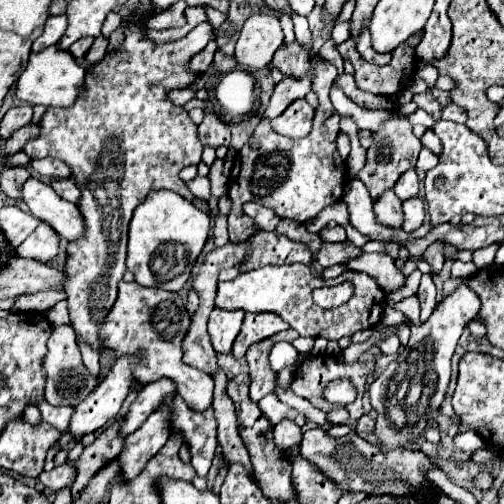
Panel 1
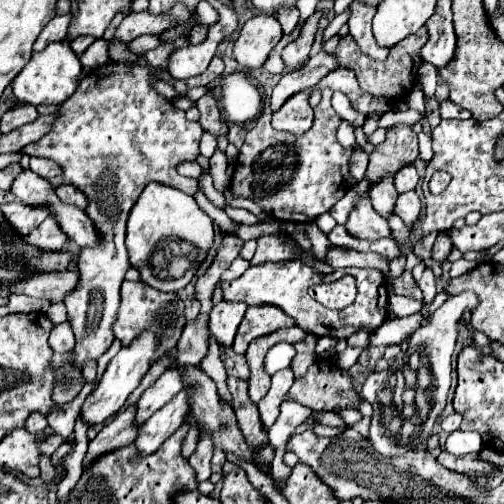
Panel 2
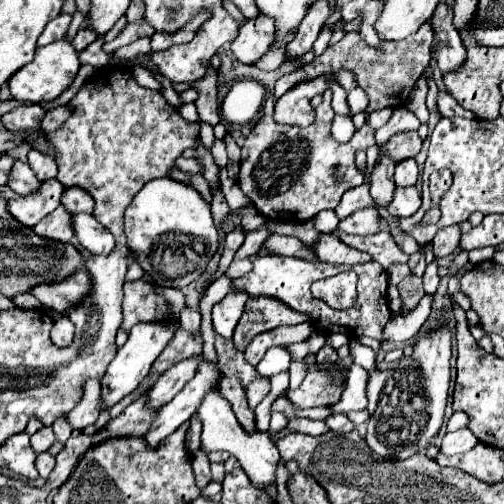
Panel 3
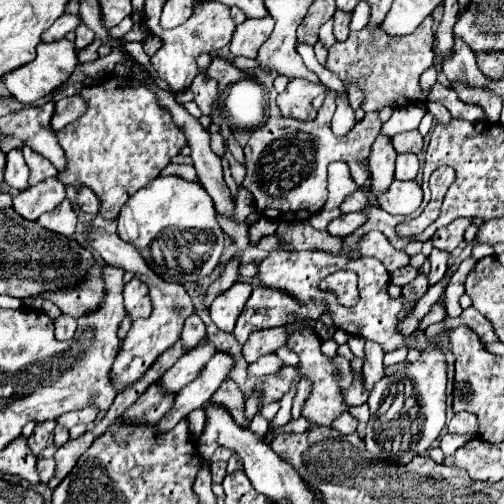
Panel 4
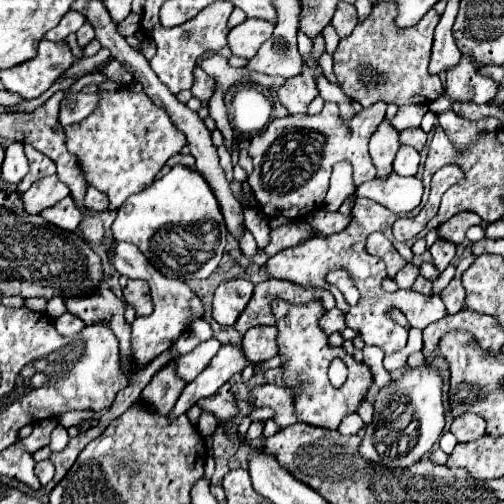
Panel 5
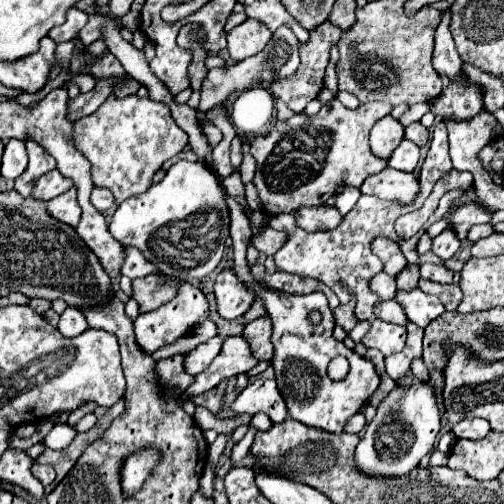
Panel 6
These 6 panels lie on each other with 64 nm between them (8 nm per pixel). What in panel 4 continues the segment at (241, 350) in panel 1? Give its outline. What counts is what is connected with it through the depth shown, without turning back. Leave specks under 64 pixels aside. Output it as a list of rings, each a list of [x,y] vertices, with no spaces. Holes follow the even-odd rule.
[[[256,286],[250,300],[246,302],[242,316],[236,322],[234,336],[240,344],[244,344],[254,330],[276,328],[292,322],[290,316],[306,316],[310,320],[318,320],[326,308],[326,302],[308,302],[300,304],[294,296],[280,292],[280,288],[260,288]]]

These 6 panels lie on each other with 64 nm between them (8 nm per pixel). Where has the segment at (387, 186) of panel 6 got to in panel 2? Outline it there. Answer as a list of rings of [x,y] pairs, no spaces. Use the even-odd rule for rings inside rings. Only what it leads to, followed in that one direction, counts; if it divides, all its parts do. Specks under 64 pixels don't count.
[[[414,190],[398,194],[394,214],[398,214],[406,226],[412,226],[412,222],[420,216],[420,198],[416,196]]]

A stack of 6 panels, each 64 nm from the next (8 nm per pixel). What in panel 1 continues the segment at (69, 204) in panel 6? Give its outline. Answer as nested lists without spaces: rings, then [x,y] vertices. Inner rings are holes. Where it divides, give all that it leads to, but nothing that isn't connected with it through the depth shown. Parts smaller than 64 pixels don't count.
[[[42,222],[24,240],[24,244],[20,244],[20,248],[16,248],[16,254],[20,258],[32,258],[32,260],[38,260],[38,262],[50,262],[58,254],[58,246],[60,246],[60,238],[56,236],[56,232],[52,232],[52,228],[48,228],[48,224]]]

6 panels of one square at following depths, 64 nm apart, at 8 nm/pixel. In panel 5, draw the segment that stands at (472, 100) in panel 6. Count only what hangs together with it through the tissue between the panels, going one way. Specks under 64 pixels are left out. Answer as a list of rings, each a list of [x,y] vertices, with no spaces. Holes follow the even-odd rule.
[[[462,56],[460,64],[448,72],[444,96],[430,102],[430,112],[440,114],[450,110],[456,102],[472,102],[472,104],[486,104],[494,98],[498,84],[486,76],[476,72],[476,66],[470,58]]]

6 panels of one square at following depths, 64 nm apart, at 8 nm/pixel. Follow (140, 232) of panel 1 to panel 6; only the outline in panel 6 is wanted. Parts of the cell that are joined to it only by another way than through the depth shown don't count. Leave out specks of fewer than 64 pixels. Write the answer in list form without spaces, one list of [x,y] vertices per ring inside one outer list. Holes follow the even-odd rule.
[[[178,160],[166,176],[156,184],[150,186],[144,194],[132,196],[124,200],[112,220],[110,220],[110,234],[122,242],[124,246],[134,246],[138,248],[148,262],[156,264],[156,268],[164,276],[172,276],[178,280],[188,282],[190,278],[204,278],[208,276],[222,260],[224,252],[224,242],[230,236],[230,216],[228,216],[228,206],[226,206],[226,188],[222,186],[222,178],[202,160],[198,162],[188,162],[188,160]]]

